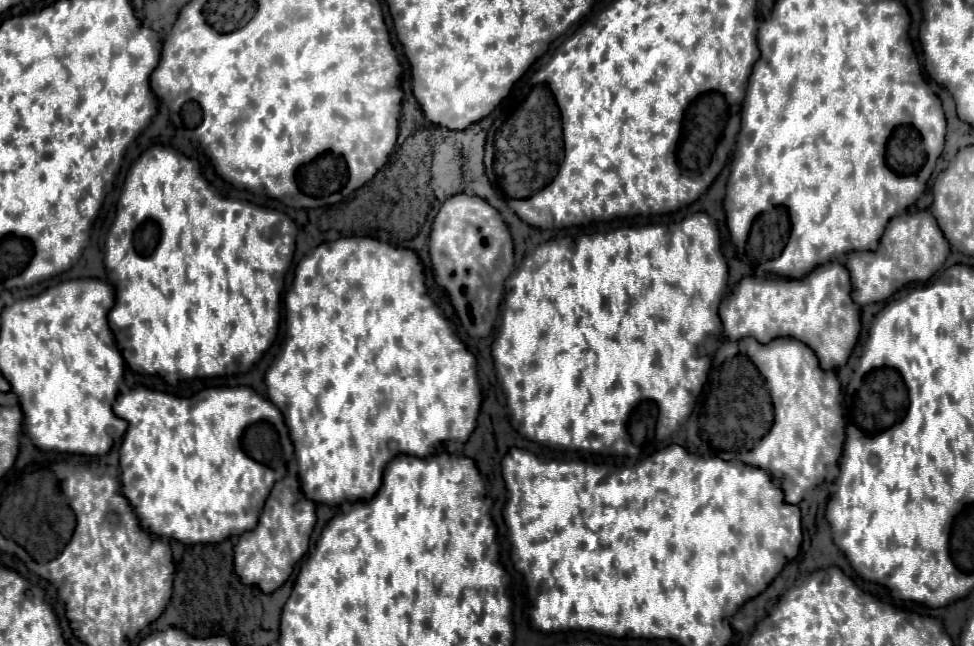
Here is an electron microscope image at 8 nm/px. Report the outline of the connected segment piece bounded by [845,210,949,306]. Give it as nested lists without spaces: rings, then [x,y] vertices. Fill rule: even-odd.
[[[929,210],[895,216],[887,225],[878,250],[853,251],[845,258],[845,268],[851,274],[853,302],[859,306],[881,302],[902,289],[907,282],[929,280],[945,264],[947,248],[949,244]]]

